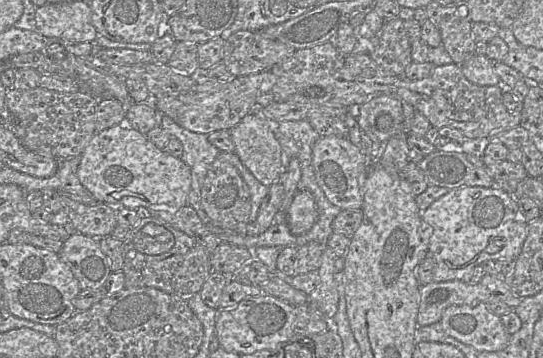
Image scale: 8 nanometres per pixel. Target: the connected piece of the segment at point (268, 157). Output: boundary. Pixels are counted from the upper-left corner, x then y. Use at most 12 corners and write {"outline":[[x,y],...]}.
{"outline":[[260,110],[230,130],[235,154],[269,187],[282,150]]}

